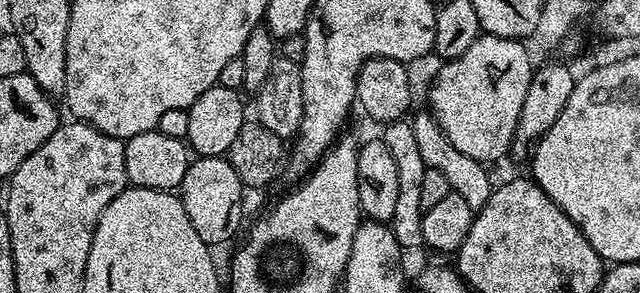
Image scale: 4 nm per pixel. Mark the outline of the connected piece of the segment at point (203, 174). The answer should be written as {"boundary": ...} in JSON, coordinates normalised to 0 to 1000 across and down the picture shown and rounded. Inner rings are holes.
{"boundary":[[[350,532],[302,536],[278,642],[280,683],[291,710],[291,737],[297,737],[297,765],[303,765],[303,792],[309,792],[309,805],[316,805],[328,846],[339,846],[367,805],[369,782],[375,771],[375,700],[381,689],[381,659],[381,625]]]}

